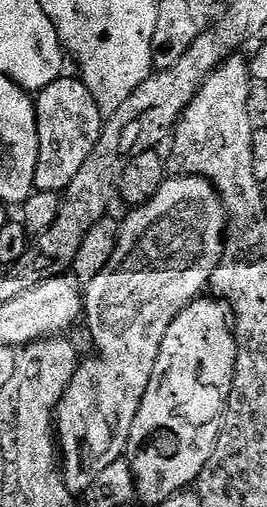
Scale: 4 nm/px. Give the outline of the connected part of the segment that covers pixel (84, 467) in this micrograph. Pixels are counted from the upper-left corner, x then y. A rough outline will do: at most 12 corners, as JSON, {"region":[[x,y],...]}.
{"region":[[170,176],[124,218],[57,408],[65,484],[122,460],[163,339],[225,253],[225,204]]}

